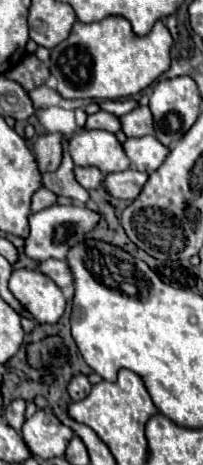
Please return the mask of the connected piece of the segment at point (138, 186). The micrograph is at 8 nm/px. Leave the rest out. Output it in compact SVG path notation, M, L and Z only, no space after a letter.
M124 170L116 174L108 174L104 180L104 188L114 196L114 198L124 198L124 200L136 200L140 190L144 188L144 182L148 180L148 174L138 172L138 170Z

